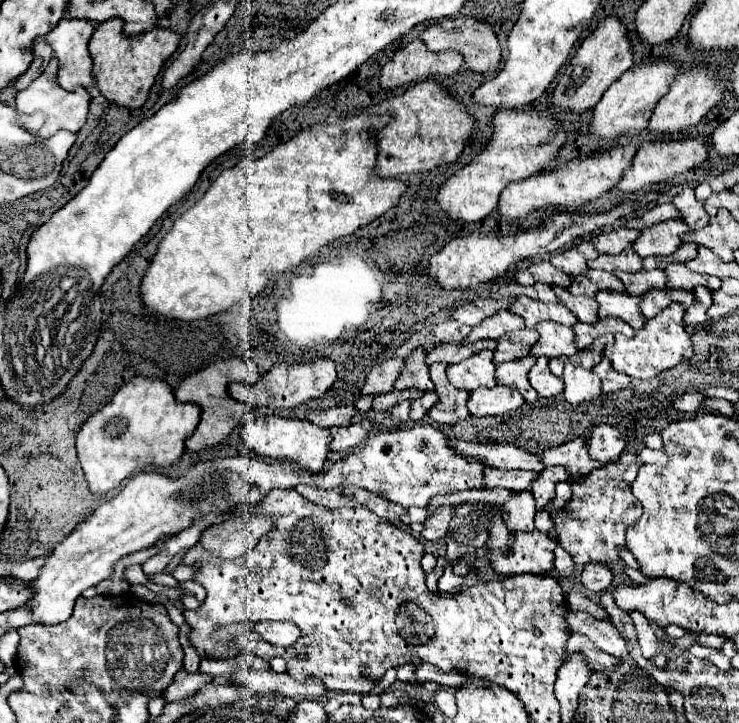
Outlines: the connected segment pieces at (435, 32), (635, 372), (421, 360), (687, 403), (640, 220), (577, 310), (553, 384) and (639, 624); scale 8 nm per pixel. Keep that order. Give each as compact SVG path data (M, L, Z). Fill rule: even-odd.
M461 16L461 18L451 18L451 20L441 20L433 26L429 26L423 34L421 34L421 40L425 42L425 46L431 50L431 52L439 52L439 50L455 50L459 54L463 54L463 60L465 60L465 66L471 70L471 72L479 72L479 74L493 74L497 70L497 64L501 60L501 46L499 46L499 40L497 36L493 34L491 26L481 22L481 20L475 20L471 16Z
M683 304L667 306L655 318L647 320L645 330L635 332L633 338L623 338L623 336L615 334L615 344L605 348L605 356L611 360L611 366L617 372L623 372L631 378L653 378L653 376L665 372L667 368L679 364L683 360L689 360L693 356L693 344L691 344L691 336L685 330L683 316L685 316Z
M423 348L413 350L413 354L405 360L405 370L395 382L395 390L405 388L419 388L419 390L433 390L433 382L429 380L429 364L425 362L427 352Z
M687 392L681 398L677 398L673 406L683 412L697 412L697 408L701 408L703 400L707 400L707 396L703 396L701 392Z
M657 204L651 210L647 210L645 214L637 216L637 218L631 218L627 222L627 226L643 230L647 226L653 226L653 224L659 224L659 222L665 222L665 220L679 220L679 218L683 218L683 214L673 204Z
M555 288L555 292L557 292L561 304L569 306L569 310L573 310L573 314L577 314L579 322L585 322L585 324L597 324L599 322L595 298L573 296L569 290L561 290L561 288Z
M541 356L541 358L537 358L535 366L529 372L531 386L539 392L539 396L545 396L545 398L547 396L557 396L557 394L563 392L563 380L557 378L557 376L553 376L549 372L547 364L549 364L549 358Z
M633 612L631 614L631 620L635 624L635 630L637 630L637 640L641 644L641 652L645 658L653 658L657 654L657 646L659 646L659 638L655 634L655 630L651 628L649 620L643 616L643 614L637 614Z

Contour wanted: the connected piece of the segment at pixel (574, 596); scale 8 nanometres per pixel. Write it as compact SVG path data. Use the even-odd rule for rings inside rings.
M571 591L569 593L564 593L564 596L565 603L571 611L585 612L597 620L603 620L607 617L606 612L599 603L596 603L580 593Z

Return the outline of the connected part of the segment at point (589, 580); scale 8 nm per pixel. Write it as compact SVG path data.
M585 566L581 572L581 584L595 594L609 590L613 582L613 572L605 566Z

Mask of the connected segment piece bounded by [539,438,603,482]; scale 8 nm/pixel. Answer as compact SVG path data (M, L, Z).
M575 438L561 446L545 448L539 456L545 466L563 466L569 472L569 482L577 478L585 478L591 470L603 466L603 463L597 460L583 458L583 456L589 456L589 446L585 438Z

